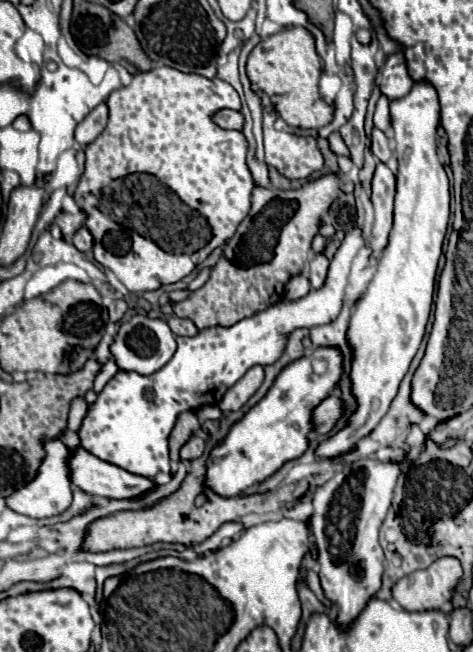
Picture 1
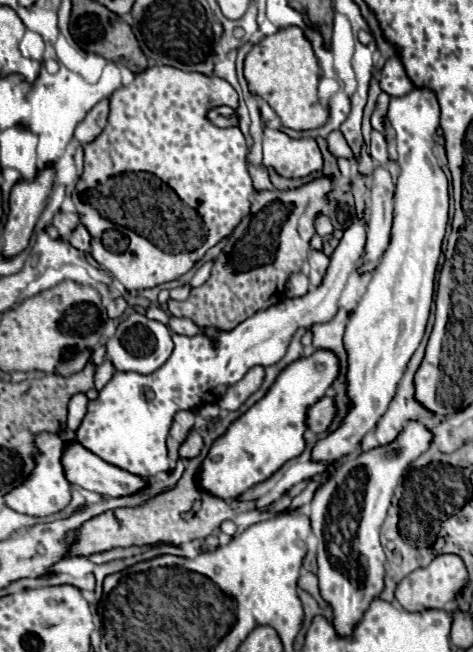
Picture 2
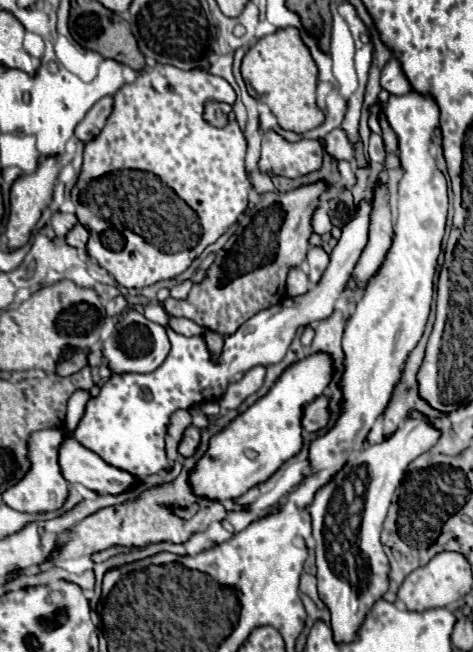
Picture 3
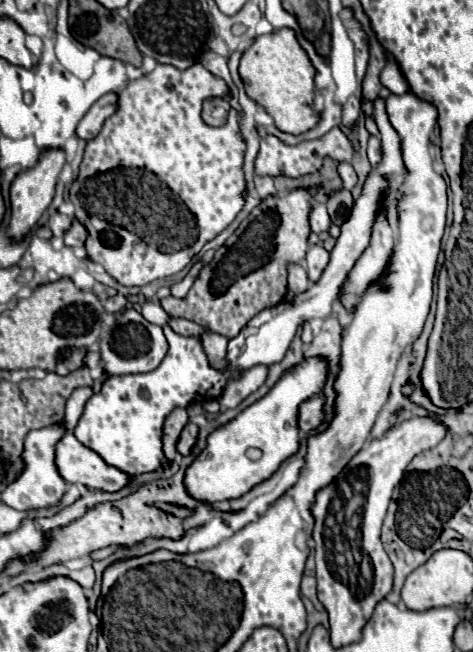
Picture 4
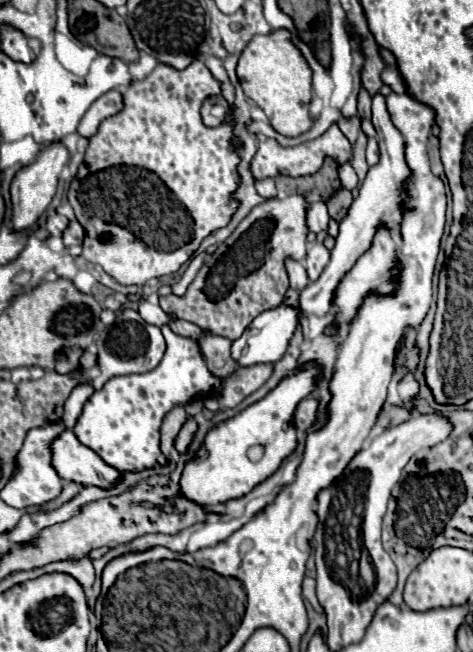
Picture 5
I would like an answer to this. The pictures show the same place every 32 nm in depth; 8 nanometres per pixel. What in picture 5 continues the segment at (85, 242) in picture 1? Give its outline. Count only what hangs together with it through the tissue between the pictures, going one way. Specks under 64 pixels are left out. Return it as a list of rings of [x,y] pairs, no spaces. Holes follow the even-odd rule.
[[[74,218],[70,220],[70,226],[64,230],[64,246],[82,246],[84,242],[84,228],[80,226],[80,222]]]

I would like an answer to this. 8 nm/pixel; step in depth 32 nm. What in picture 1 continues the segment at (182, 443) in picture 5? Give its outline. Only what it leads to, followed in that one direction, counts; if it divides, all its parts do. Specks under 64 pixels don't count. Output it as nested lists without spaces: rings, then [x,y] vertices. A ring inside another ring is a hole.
[[[192,436],[180,450],[180,458],[182,460],[194,460],[200,458],[204,452],[204,440],[200,436]]]

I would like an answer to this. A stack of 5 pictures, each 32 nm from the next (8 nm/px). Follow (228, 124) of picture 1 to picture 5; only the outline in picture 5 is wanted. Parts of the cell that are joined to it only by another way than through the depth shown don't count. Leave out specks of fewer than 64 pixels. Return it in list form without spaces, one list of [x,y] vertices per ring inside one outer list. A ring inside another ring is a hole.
[[[212,96],[204,100],[202,106],[202,120],[206,126],[220,126],[226,120],[230,104],[222,96]]]

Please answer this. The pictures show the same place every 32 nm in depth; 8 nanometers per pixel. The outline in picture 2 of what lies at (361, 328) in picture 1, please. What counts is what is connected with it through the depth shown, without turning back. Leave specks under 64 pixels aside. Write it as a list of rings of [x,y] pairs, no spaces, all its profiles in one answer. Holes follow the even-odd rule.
[[[414,88],[398,100],[390,98],[388,122],[396,132],[396,160],[400,166],[400,176],[396,182],[392,238],[380,264],[374,270],[366,294],[354,308],[346,326],[346,380],[352,410],[336,432],[316,442],[312,458],[318,462],[336,464],[344,456],[360,450],[360,440],[378,424],[378,420],[388,410],[398,382],[404,376],[406,366],[424,336],[434,296],[436,266],[442,254],[442,240],[449,222],[448,178],[438,166],[438,160],[432,152],[438,120],[440,106],[436,94],[430,88]]]

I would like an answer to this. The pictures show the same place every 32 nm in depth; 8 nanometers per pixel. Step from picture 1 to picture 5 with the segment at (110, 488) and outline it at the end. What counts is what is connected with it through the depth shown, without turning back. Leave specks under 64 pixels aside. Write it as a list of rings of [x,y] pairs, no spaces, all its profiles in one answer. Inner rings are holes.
[[[72,430],[62,432],[60,438],[54,440],[52,464],[60,478],[84,486],[98,486],[110,490],[122,480],[122,474],[116,468],[104,464],[104,460],[100,460],[100,456],[88,446],[80,444]]]

